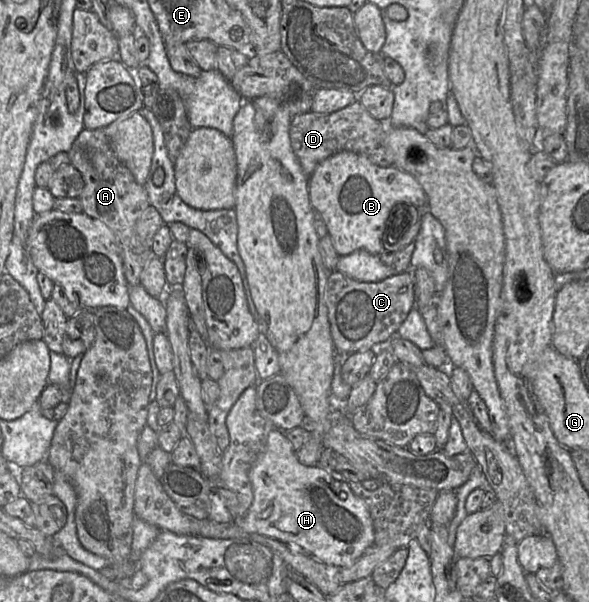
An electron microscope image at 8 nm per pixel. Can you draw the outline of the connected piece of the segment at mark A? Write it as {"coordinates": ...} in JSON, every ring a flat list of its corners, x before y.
{"coordinates":[[83,128,68,151,68,156,69,163,80,172,84,181,84,188,78,197,83,212,93,219,100,220,113,232,121,249,127,283,129,285,140,285,140,274,152,256,151,246,148,246,136,232,137,220,150,205,144,186,135,181,128,168,116,157,111,143,102,129]]}

